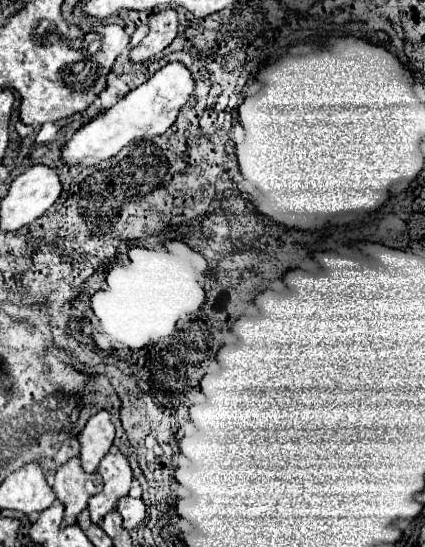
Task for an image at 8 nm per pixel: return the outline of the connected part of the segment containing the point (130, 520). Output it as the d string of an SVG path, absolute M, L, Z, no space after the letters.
M125 496L117 502L117 512L123 516L123 528L133 530L145 518L145 504L143 504L141 498Z

